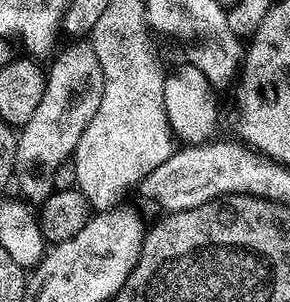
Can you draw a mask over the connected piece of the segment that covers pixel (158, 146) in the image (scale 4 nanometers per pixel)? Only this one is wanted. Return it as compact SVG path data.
M151 30L144 37L90 37L98 61L102 65L102 104L90 126L82 133L72 162L75 167L76 186L86 195L93 212L107 212L120 202L122 193L130 186L137 186L146 175L160 167L174 152L174 138L169 127L165 109L165 72L162 71L152 49L154 43Z

